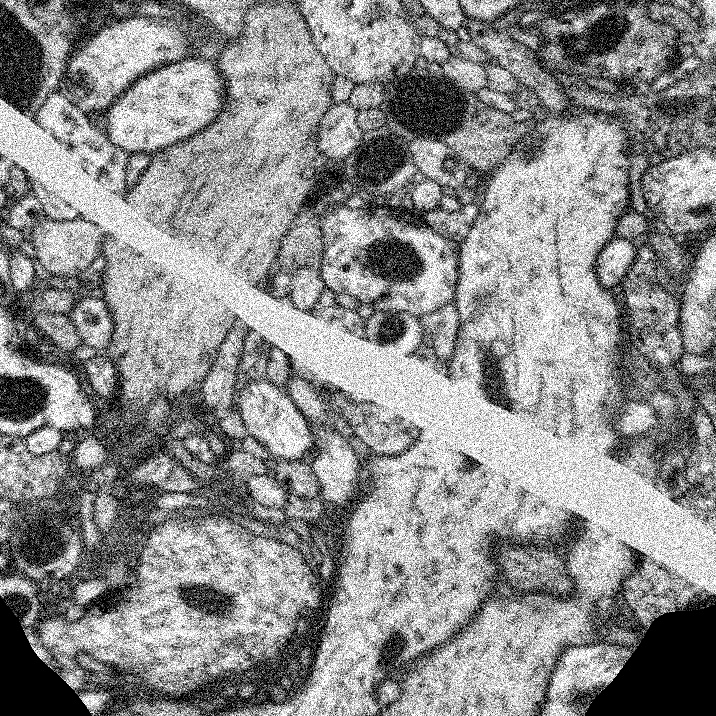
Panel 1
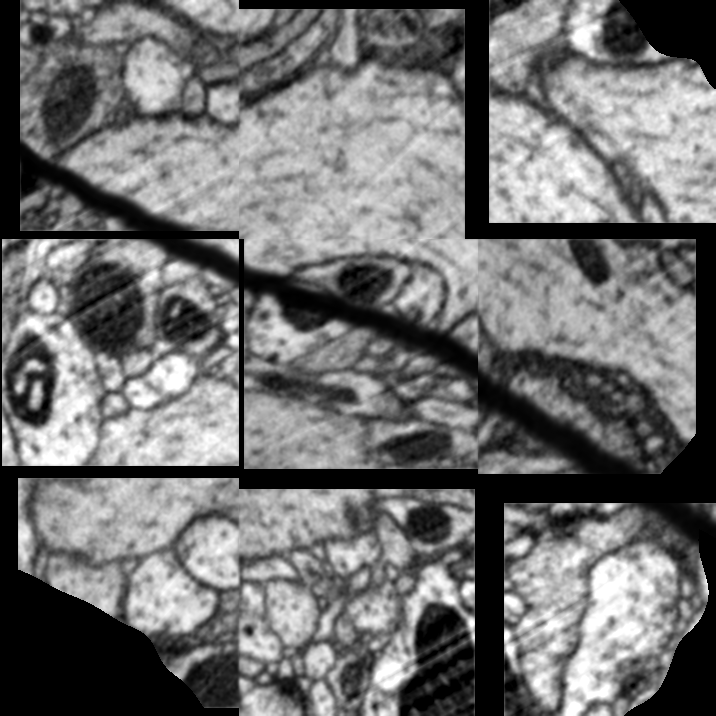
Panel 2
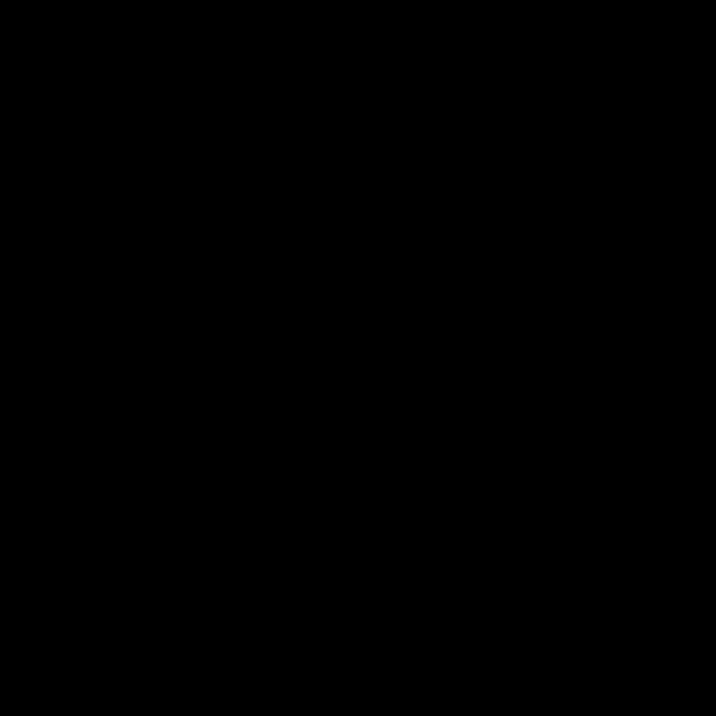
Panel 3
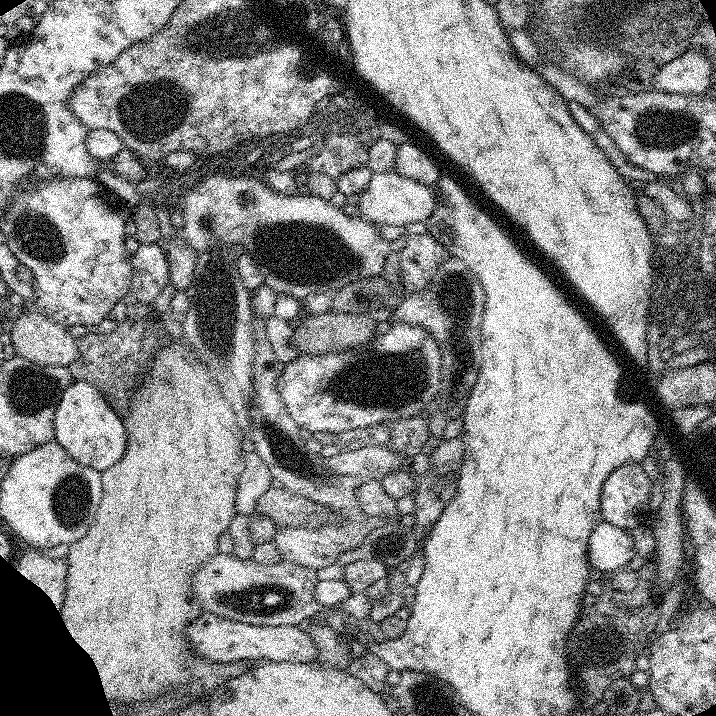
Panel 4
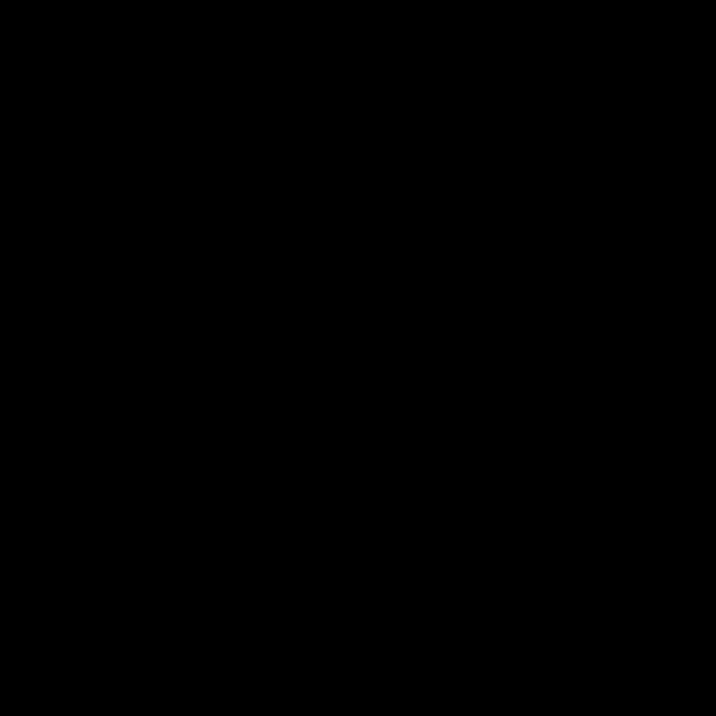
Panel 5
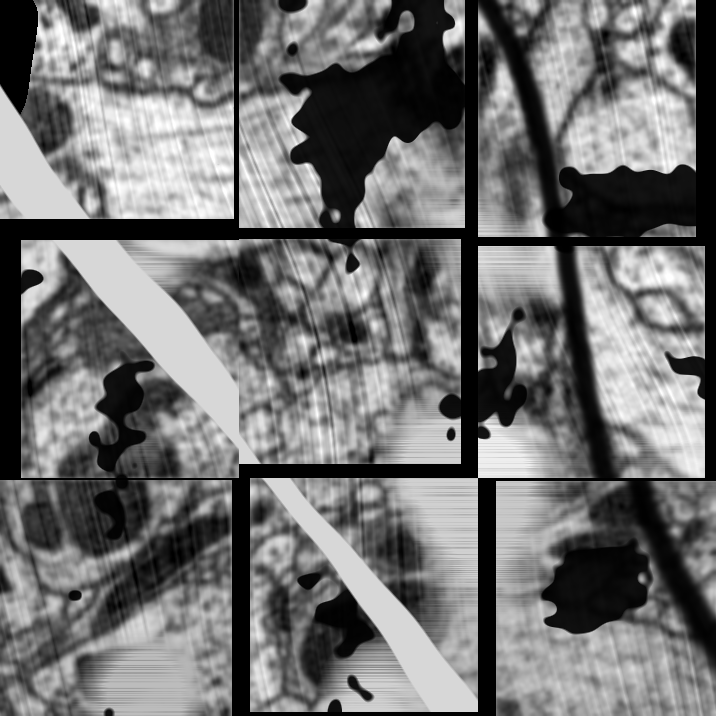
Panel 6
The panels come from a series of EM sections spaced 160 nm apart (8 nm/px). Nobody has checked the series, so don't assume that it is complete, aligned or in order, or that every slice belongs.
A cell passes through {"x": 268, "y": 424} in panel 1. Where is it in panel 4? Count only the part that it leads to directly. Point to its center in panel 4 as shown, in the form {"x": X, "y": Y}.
{"x": 390, "y": 198}

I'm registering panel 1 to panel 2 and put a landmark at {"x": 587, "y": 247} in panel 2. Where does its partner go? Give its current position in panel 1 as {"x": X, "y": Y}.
{"x": 394, "y": 649}

